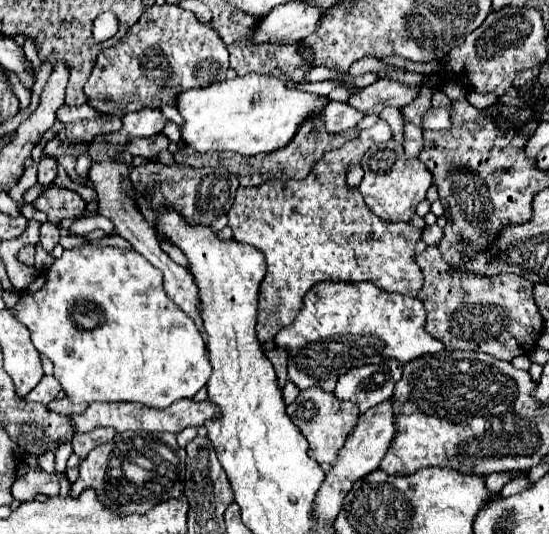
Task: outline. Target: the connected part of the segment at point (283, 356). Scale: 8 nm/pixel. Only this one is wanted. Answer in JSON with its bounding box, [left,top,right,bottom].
[265,347,287,387]

